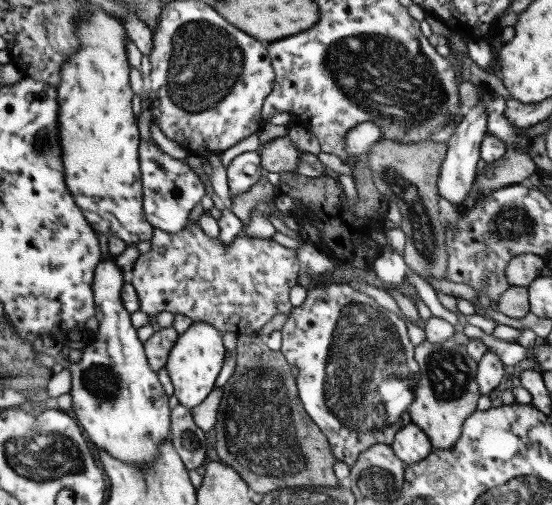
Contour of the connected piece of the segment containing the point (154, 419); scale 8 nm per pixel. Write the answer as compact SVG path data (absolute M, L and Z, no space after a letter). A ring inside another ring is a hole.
M109 255L108 258L98 262L93 269L91 290L95 309L94 319L98 321L98 328L89 334L90 342L83 347L80 361L72 363L64 360L61 357L62 343L50 339L48 335L39 335L31 345L35 353L51 356L56 364L68 370L70 374L69 395L70 402L72 402L71 415L91 447L98 447L125 464L134 464L137 468L149 468L160 443L169 437L170 409L167 396L157 381L156 373L148 367L143 345L136 338L136 330L130 324L130 313L122 307L120 288L126 282L128 275L116 267L114 260L114 256Z

